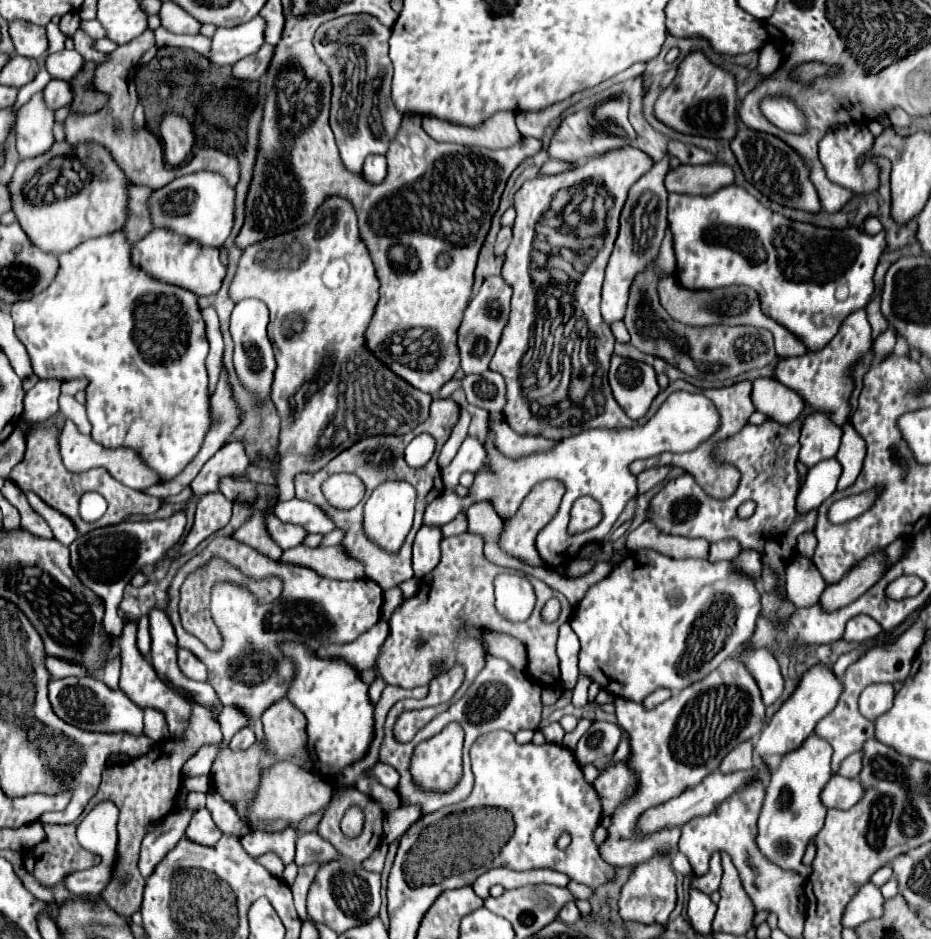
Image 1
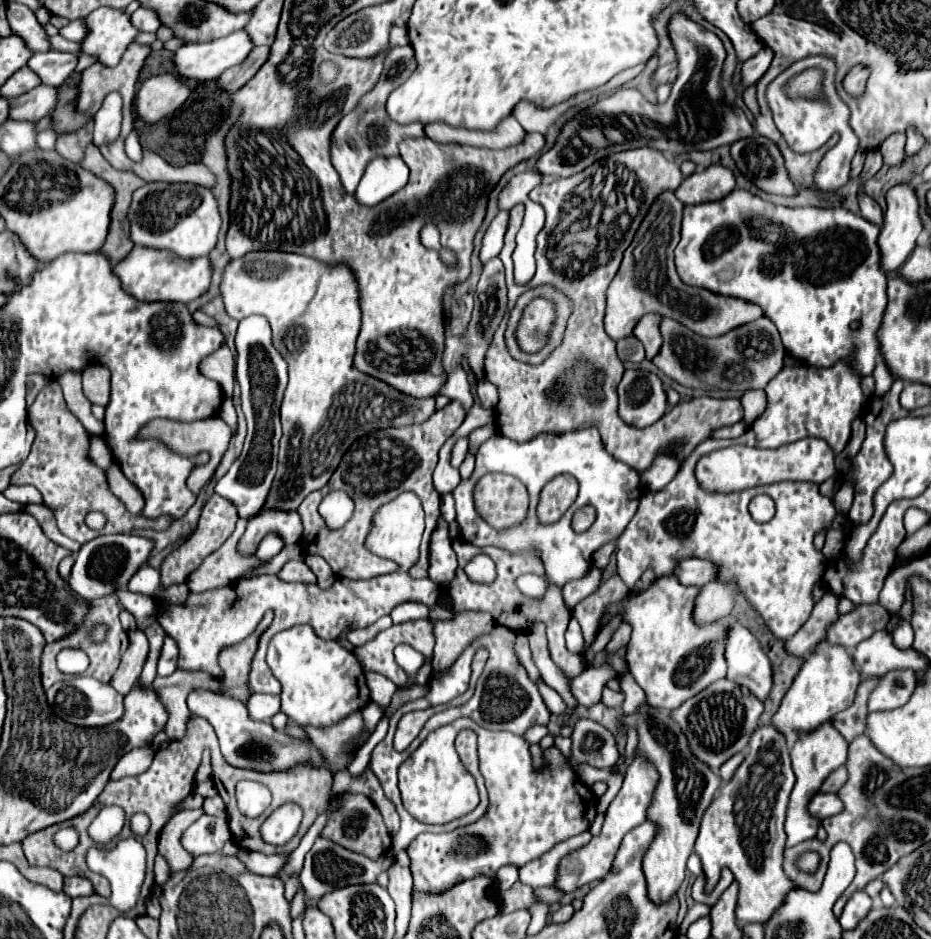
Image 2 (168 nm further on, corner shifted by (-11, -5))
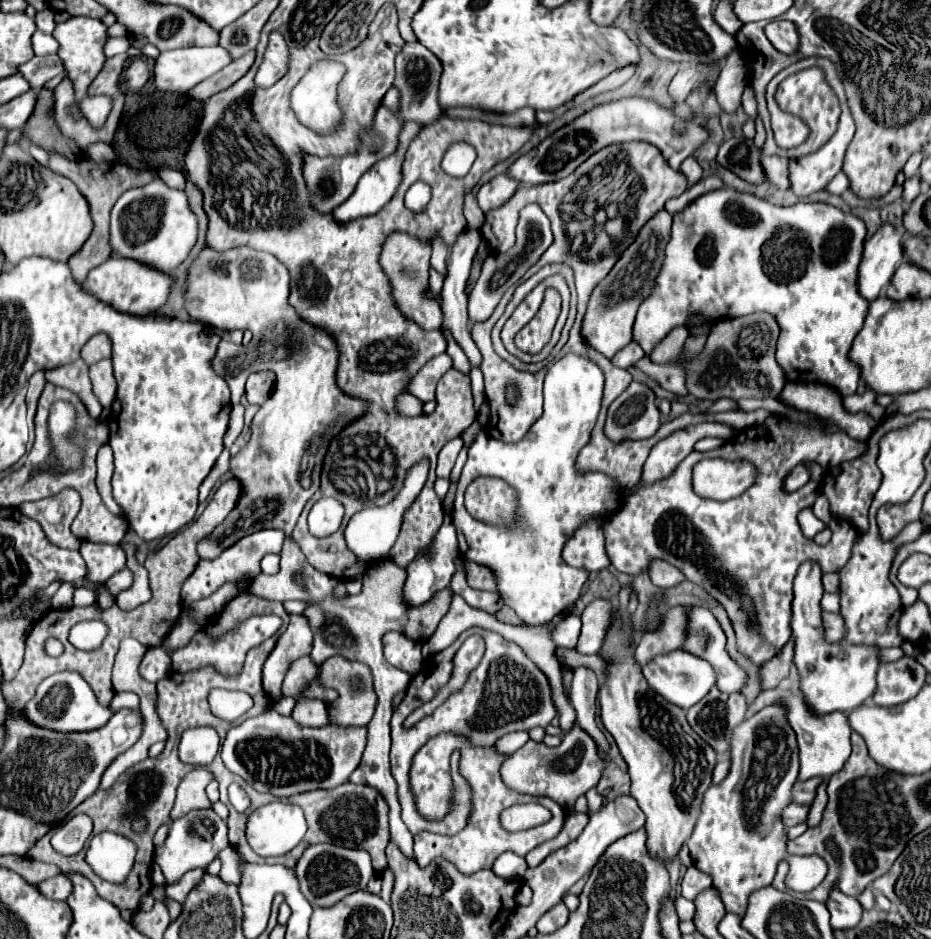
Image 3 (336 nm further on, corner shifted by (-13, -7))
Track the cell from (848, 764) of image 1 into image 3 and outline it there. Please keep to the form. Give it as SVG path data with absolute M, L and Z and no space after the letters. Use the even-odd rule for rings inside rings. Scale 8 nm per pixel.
M822 778L806 780L806 782L796 782L794 786L794 802L796 804L812 804L816 796L816 788L822 784Z

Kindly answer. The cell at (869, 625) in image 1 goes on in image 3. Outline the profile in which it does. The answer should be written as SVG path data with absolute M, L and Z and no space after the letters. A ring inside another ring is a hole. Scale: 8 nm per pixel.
M824 612L824 628L826 628L826 640L830 642L838 642L846 636L846 626L844 626L844 620L840 614L830 614L830 612Z

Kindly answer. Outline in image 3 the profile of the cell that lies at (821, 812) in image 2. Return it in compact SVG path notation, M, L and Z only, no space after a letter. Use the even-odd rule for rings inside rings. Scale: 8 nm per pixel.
M790 804L784 812L784 820L786 820L786 826L796 826L796 824L802 824L808 820L808 812L810 812L810 806L808 804Z

